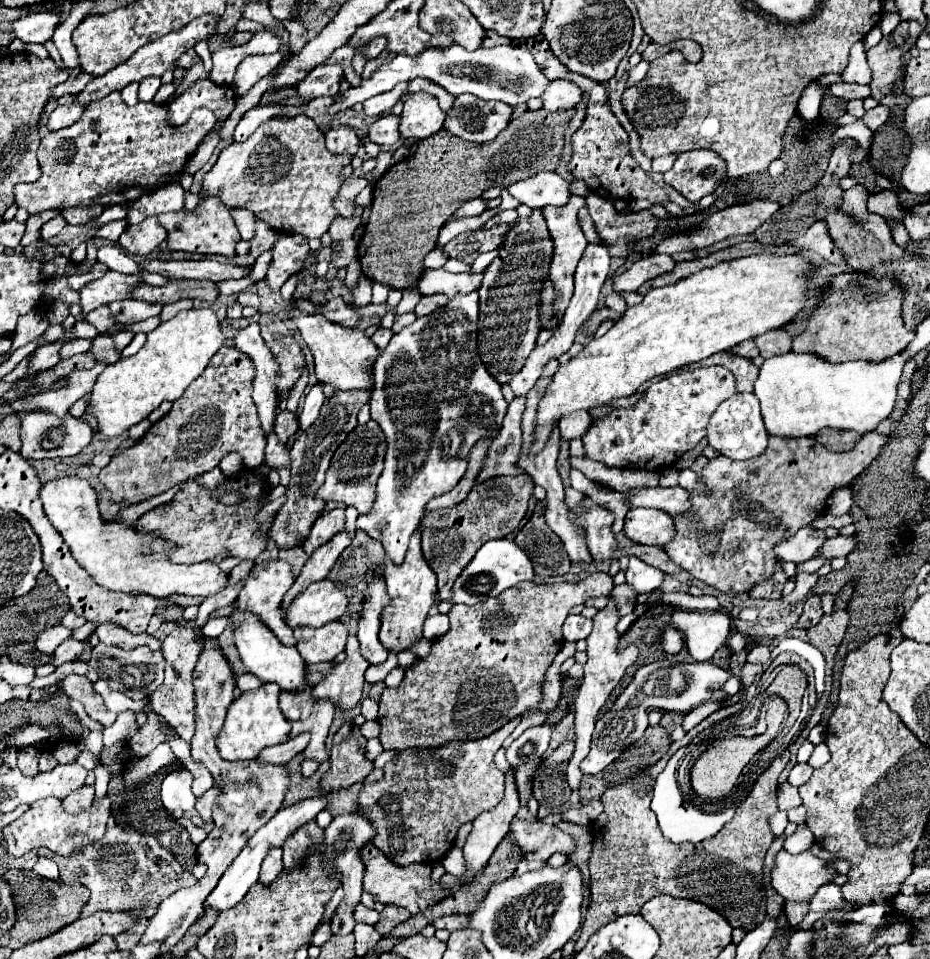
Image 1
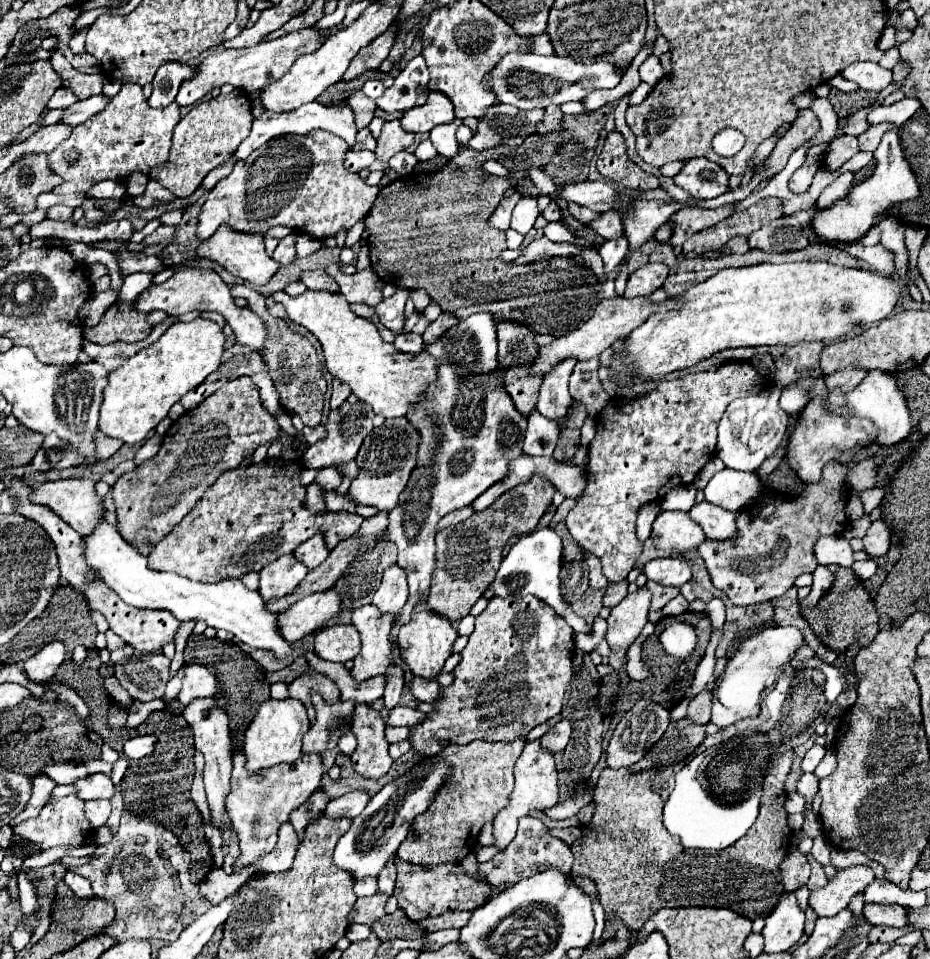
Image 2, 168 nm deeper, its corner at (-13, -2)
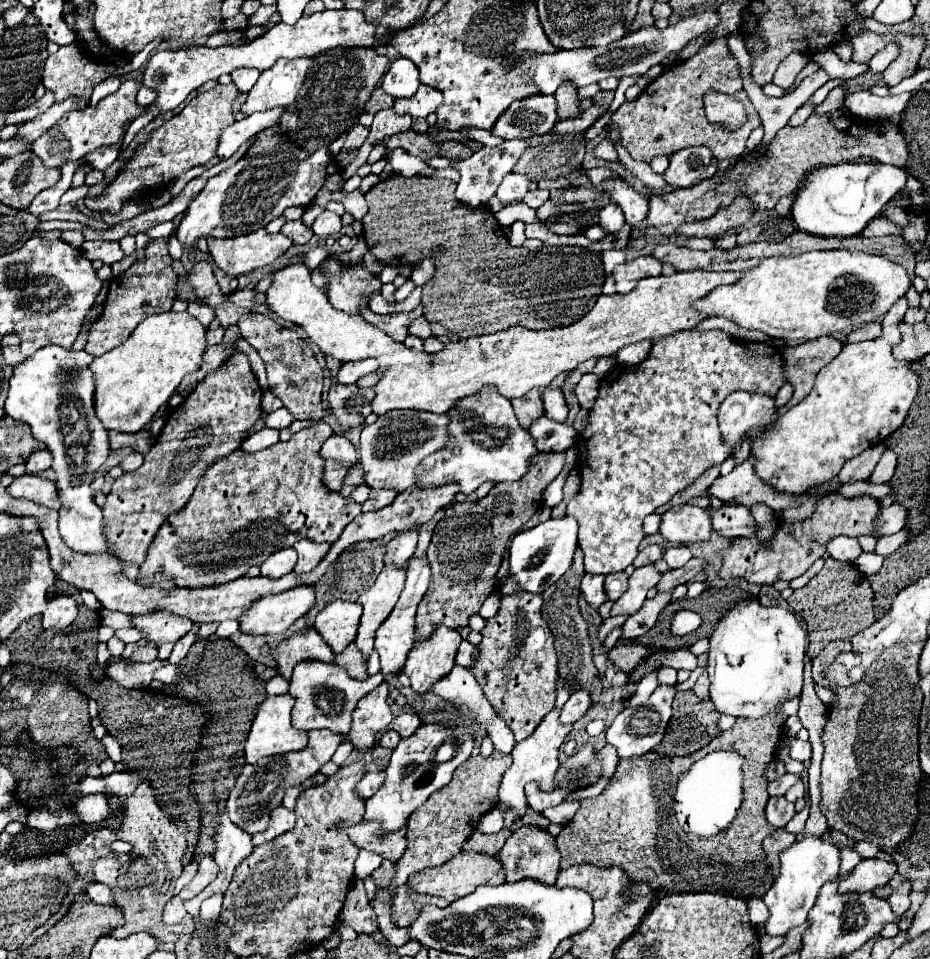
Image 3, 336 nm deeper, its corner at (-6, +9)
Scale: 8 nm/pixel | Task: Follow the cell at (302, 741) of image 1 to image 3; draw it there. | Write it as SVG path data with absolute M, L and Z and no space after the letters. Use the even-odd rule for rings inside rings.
M319 661L301 663L301 665L297 665L297 669L293 671L293 677L289 681L289 693L297 699L293 713L291 713L293 725L303 731L329 729L333 733L347 735L349 727L351 727L351 713L353 713L357 701L361 697L365 697L367 693L371 693L381 683L383 683L381 673L377 673L365 681L357 681L357 679L349 677L343 667L339 667L335 663L333 665L325 665Z

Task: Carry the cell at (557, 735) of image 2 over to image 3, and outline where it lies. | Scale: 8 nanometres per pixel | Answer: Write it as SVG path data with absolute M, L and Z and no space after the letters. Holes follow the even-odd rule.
M575 691L569 701L563 705L561 713L559 713L559 723L563 725L571 725L575 723L577 719L581 719L591 707L591 699L589 699L589 693L587 691Z

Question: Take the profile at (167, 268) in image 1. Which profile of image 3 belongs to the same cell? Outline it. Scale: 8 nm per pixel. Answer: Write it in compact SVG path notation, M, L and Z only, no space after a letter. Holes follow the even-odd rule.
M85 241L81 245L81 253L89 261L101 259L107 265L113 265L125 257L119 241Z

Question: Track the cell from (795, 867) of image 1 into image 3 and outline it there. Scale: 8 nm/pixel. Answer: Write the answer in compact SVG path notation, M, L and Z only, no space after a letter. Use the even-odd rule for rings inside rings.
M863 859L845 879L839 881L839 893L873 891L875 887L887 885L895 871L897 871L895 863L887 863L883 859Z

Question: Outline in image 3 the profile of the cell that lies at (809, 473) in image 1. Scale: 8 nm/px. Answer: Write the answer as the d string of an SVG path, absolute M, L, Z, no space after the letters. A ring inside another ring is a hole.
M829 493L821 497L815 503L815 511L811 517L803 521L781 521L775 537L771 541L771 547L765 547L757 541L757 537L735 537L729 541L729 545L721 551L723 565L719 569L719 577L725 581L731 579L745 579L747 583L755 585L773 585L779 579L795 579L803 575L813 561L825 555L825 545L831 537L847 535L847 537L859 537L859 535L875 535L873 533L873 519L879 513L881 505L877 499L871 497L855 497L845 499L839 493Z

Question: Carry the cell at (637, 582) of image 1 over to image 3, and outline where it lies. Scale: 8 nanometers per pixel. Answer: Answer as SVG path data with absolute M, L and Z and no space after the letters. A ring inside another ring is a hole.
M667 545L663 551L663 561L675 569L675 567L683 567L689 559L691 559L691 551L685 545Z

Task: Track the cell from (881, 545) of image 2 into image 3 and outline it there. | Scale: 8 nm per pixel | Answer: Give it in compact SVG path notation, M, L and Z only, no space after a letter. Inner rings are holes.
M889 505L889 507L883 507L877 515L877 527L875 531L883 537L883 535L893 535L893 533L899 533L903 527L905 527L905 515L907 511L901 507L901 505Z

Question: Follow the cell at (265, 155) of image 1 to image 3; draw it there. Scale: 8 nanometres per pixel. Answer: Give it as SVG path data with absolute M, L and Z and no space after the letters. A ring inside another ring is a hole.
M281 127L265 129L261 135L255 137L247 153L231 167L223 169L219 175L211 177L203 191L191 201L187 209L187 217L181 221L177 229L177 239L185 245L195 245L195 239L199 237L237 237L251 231L257 231L265 227L269 221L277 219L283 209L287 207L313 207L313 205L327 205L329 201L339 201L347 213L351 213L355 219L361 219L367 213L367 203L361 193L361 189L355 189L351 193L345 191L345 181L341 175L341 167L337 167L335 159L329 153L329 143L319 147L315 153L307 153L303 147L295 145L287 139L287 135L281 133Z

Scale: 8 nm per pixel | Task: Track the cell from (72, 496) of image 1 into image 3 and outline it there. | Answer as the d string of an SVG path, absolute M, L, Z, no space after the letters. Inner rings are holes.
M23 475L17 477L11 485L9 485L9 493L13 497L23 497L23 499L31 499L39 505L51 507L55 511L61 509L61 501L59 501L59 491L57 491L57 483L51 479L45 479L41 475Z

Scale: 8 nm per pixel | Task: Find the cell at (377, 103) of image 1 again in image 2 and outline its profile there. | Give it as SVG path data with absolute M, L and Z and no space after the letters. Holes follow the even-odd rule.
M416 56L408 66L394 78L394 84L376 100L376 106L386 112L410 110L426 104L428 98L428 68L422 56Z

